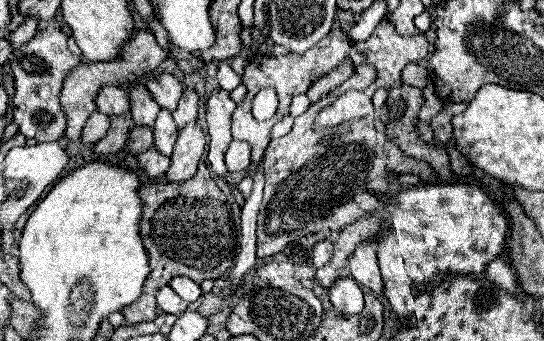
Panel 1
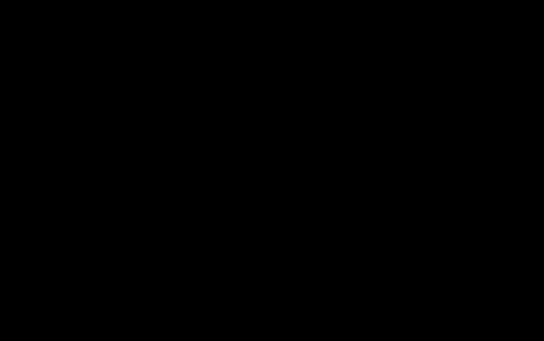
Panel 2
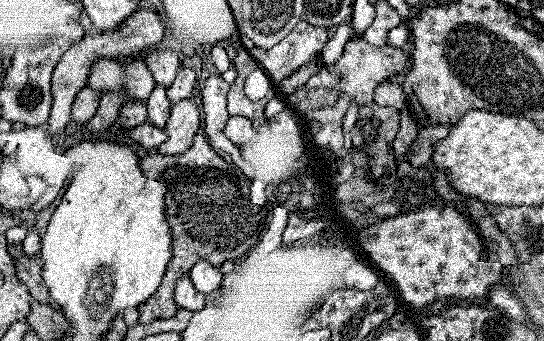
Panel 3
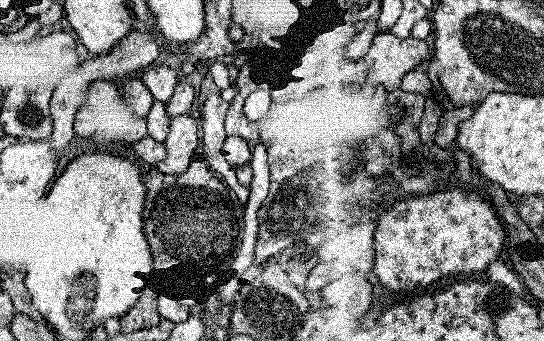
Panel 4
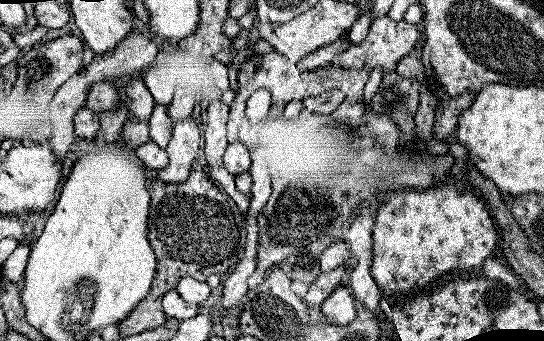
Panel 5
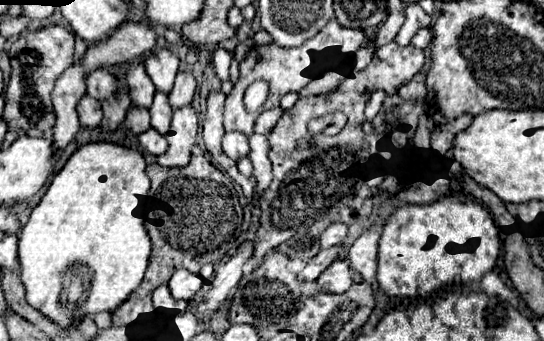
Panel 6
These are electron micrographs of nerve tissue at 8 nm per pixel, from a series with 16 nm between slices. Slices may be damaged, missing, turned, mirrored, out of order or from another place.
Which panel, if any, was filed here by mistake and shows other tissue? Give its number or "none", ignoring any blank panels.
none

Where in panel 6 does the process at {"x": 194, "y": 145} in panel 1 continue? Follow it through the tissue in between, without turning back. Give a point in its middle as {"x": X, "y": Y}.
{"x": 182, "y": 134}

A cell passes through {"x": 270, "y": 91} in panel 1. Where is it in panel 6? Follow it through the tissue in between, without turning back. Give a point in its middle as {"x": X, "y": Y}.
{"x": 255, "y": 96}

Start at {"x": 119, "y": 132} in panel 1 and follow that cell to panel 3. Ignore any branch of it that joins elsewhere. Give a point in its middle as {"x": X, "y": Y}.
{"x": 110, "y": 103}

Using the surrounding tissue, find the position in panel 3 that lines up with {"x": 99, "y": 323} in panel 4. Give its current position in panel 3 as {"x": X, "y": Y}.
{"x": 117, "y": 313}

